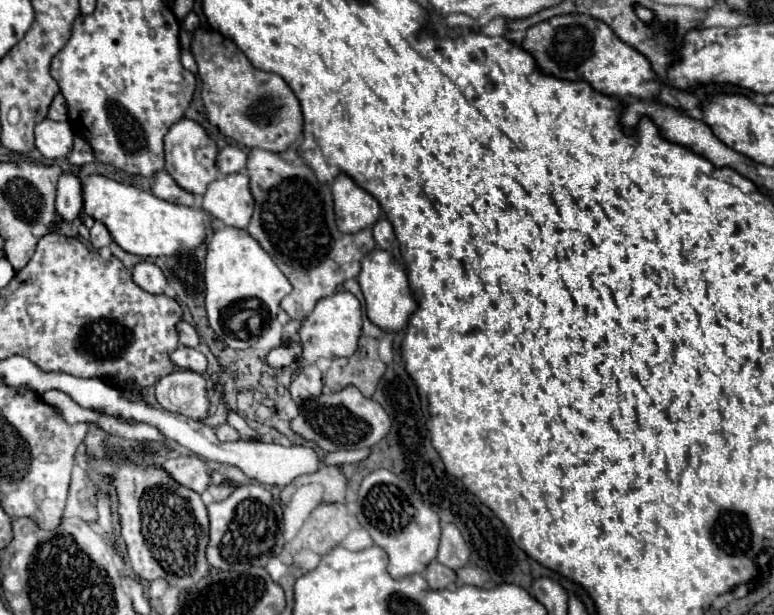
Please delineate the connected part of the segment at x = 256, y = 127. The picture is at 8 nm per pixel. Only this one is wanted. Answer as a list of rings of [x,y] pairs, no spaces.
[[[195,30],[191,54],[199,66],[201,100],[209,124],[241,146],[261,148],[273,154],[285,152],[303,134],[301,106],[287,82],[273,72],[251,66],[245,54],[215,30]]]

